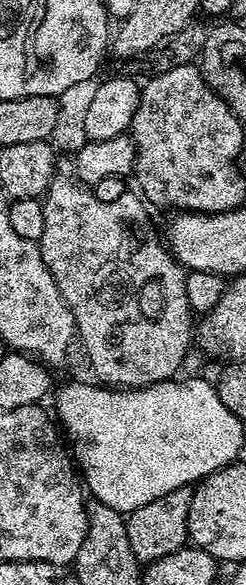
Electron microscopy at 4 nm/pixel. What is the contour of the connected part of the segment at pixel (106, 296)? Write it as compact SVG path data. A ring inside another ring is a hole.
M60 162L57 171L58 174L47 187L47 194L41 199L45 209L45 233L41 233L39 238L39 251L43 254L45 265L61 293L61 297L67 302L68 309L73 313L77 339L80 344L83 342L83 351L87 354L92 369L95 370L96 377L94 376L94 378L100 384L112 389L148 387L154 383L166 383L174 380L180 374L179 366L182 365L187 350L193 347L193 319L191 323L193 312L186 292L188 272L172 255L170 247L161 238L160 232L159 235L155 232L155 227L151 224L151 215L147 212L149 210L148 204L138 194L128 193L117 197L117 201L97 201L94 190L88 189L72 174L73 167L70 162Z

